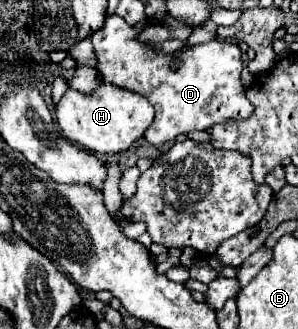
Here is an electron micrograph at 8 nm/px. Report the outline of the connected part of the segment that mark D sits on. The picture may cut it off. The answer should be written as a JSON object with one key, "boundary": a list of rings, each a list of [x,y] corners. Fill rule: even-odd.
{"boundary":[[[107,16],[103,28],[91,34],[91,40],[103,82],[137,92],[153,104],[155,120],[143,136],[151,146],[161,146],[175,140],[179,134],[205,130],[229,118],[249,118],[253,114],[253,106],[239,80],[243,68],[239,46],[211,40],[175,54],[161,54],[155,50],[155,44],[139,40],[145,26],[145,22],[131,26],[121,16]],[[175,60],[179,62],[177,68],[171,66]]]}

